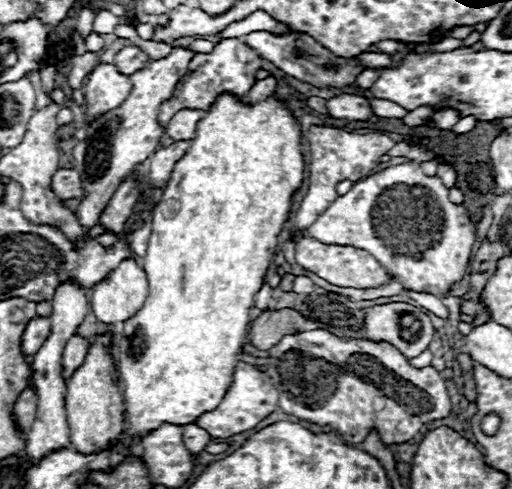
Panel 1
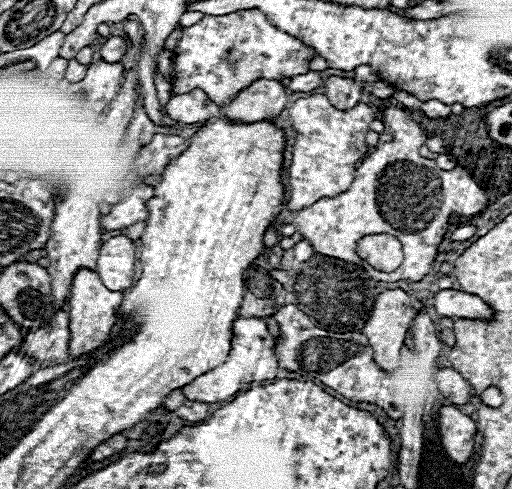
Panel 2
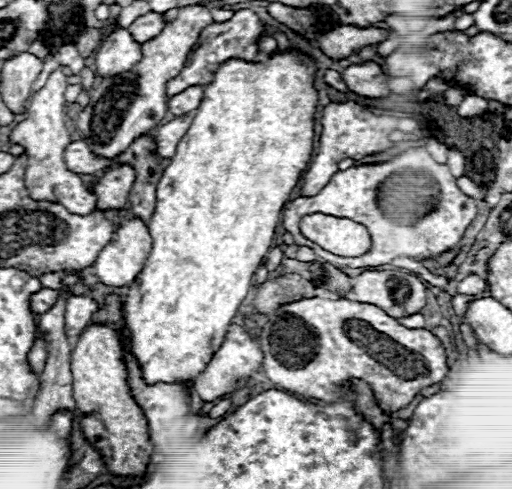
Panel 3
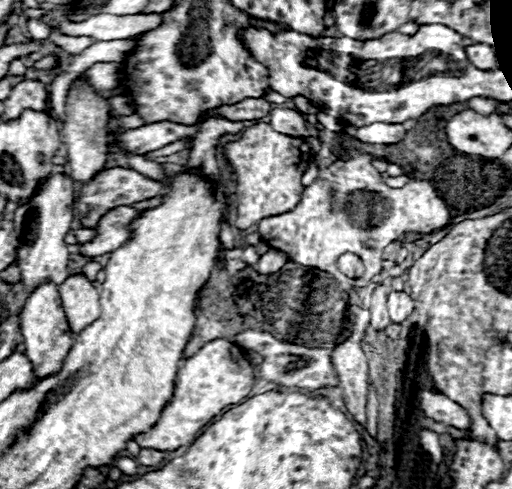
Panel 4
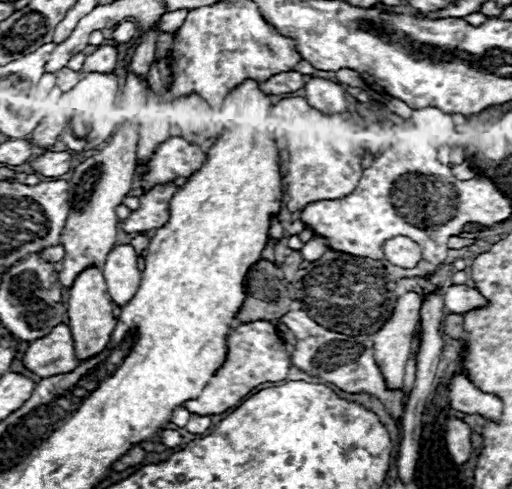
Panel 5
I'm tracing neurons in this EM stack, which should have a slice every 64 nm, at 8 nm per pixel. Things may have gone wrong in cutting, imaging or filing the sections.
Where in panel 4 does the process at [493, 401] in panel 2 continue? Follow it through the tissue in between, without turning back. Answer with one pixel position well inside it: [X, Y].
[434, 406]

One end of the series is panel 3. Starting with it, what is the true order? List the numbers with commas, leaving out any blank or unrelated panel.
3, 1, 2, 5, 4

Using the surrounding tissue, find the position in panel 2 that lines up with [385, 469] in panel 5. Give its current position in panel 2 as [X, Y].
[387, 465]

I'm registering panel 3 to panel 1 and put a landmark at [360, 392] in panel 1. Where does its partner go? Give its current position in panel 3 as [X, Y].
[349, 358]

